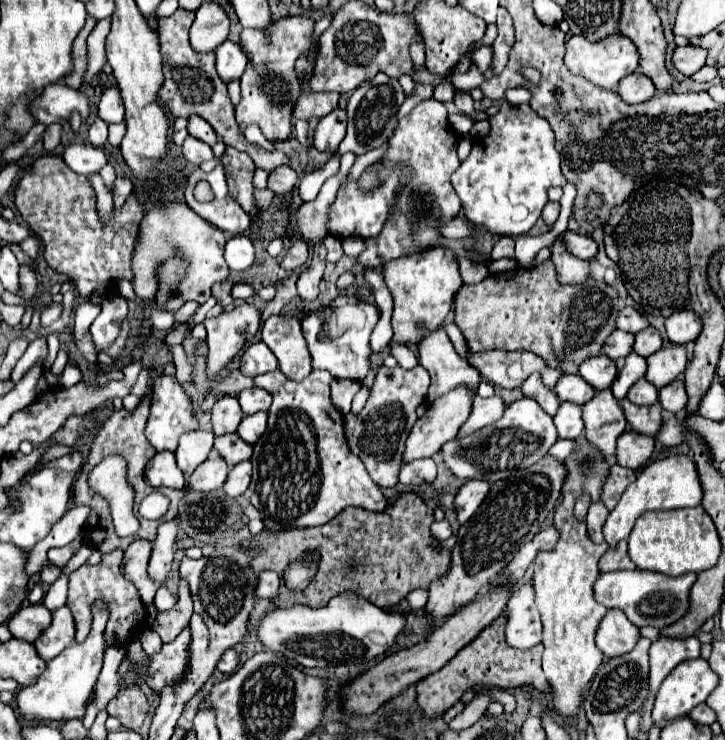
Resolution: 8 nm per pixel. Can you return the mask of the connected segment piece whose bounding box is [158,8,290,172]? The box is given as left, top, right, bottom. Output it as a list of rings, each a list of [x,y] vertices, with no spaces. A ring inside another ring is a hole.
[[[178,8],[168,18],[158,18],[162,72],[164,72],[164,84],[158,90],[158,102],[166,108],[166,112],[172,118],[190,118],[192,114],[204,118],[216,130],[218,138],[224,144],[246,152],[254,160],[254,164],[266,172],[272,172],[272,168],[278,168],[282,164],[288,164],[290,160],[286,154],[282,154],[278,150],[268,152],[266,148],[262,148],[258,144],[250,144],[244,138],[244,134],[236,122],[236,116],[234,116],[234,104],[228,96],[228,86],[216,72],[216,54],[214,52],[198,54],[190,48],[188,28],[192,26],[192,20],[194,20],[194,12],[188,12],[182,8]]]

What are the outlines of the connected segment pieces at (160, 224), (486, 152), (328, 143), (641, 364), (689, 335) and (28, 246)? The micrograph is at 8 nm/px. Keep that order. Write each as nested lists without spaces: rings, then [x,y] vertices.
[[[172,204],[172,206],[152,206],[142,224],[140,224],[140,236],[138,246],[134,250],[134,292],[138,298],[154,300],[158,282],[156,282],[156,268],[166,262],[170,256],[174,256],[174,250],[180,250],[184,258],[190,260],[190,272],[182,280],[178,298],[172,298],[168,302],[168,310],[180,308],[186,300],[196,300],[198,304],[204,304],[212,292],[212,284],[228,278],[228,264],[224,260],[224,244],[226,234],[218,228],[212,228],[204,218],[196,216],[186,204]]]
[[[502,102],[502,104],[500,104],[500,112],[498,112],[496,116],[490,118],[490,132],[488,132],[482,140],[476,140],[476,142],[474,142],[470,156],[468,156],[468,158],[460,164],[460,168],[452,174],[452,186],[456,188],[458,198],[462,200],[462,206],[464,206],[466,218],[472,220],[472,224],[476,224],[476,226],[484,226],[486,230],[490,230],[490,232],[494,232],[494,234],[500,234],[500,236],[512,236],[512,238],[516,238],[516,236],[520,236],[520,234],[526,234],[526,230],[530,230],[530,228],[536,224],[536,220],[540,218],[542,208],[544,208],[546,202],[548,202],[548,196],[546,196],[548,188],[552,188],[552,186],[560,186],[560,188],[562,188],[566,182],[568,182],[568,180],[566,180],[564,174],[560,172],[560,154],[558,154],[558,150],[554,148],[554,132],[552,132],[552,128],[550,128],[550,124],[548,124],[544,118],[540,118],[540,116],[538,116],[528,104],[514,106],[514,104],[508,104],[508,102]]]
[[[336,108],[318,122],[314,132],[314,148],[320,152],[334,154],[344,138],[344,132],[346,132],[346,112]]]
[[[632,352],[630,356],[620,358],[616,364],[618,364],[618,376],[612,384],[612,392],[618,400],[622,400],[626,396],[626,392],[630,390],[630,386],[646,374],[646,358],[636,356]]]
[[[680,310],[666,318],[666,336],[674,344],[688,344],[700,336],[702,320],[692,310]]]
[[[30,236],[30,238],[26,238],[24,242],[20,242],[20,248],[22,248],[22,252],[24,252],[26,256],[36,258],[36,254],[38,254],[38,250],[40,250],[40,242],[38,242],[34,236]]]

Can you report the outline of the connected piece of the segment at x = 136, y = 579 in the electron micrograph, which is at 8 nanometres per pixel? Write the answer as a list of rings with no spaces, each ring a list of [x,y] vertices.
[[[134,540],[126,548],[124,562],[122,562],[124,578],[130,580],[136,586],[136,590],[138,590],[144,604],[152,604],[154,594],[158,590],[156,584],[152,584],[152,580],[148,580],[148,574],[146,574],[150,550],[152,550],[152,544],[148,540]]]

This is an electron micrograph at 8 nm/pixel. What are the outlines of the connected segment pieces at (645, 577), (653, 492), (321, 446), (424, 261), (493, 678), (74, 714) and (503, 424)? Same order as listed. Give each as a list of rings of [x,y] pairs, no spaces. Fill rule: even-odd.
[[[618,570],[600,574],[600,580],[594,584],[594,596],[606,608],[620,608],[626,612],[628,620],[640,626],[666,628],[678,622],[690,608],[690,588],[696,582],[696,574],[688,572],[684,576],[664,576],[662,572],[652,570]]]
[[[672,454],[664,460],[650,462],[638,472],[636,482],[632,482],[626,488],[616,508],[610,512],[604,524],[604,540],[610,546],[616,546],[620,540],[626,540],[630,536],[636,518],[646,510],[672,510],[672,508],[698,506],[700,500],[702,500],[702,486],[696,472],[696,464],[686,454]]]
[[[280,370],[266,372],[254,378],[254,384],[268,390],[274,400],[268,410],[268,430],[254,444],[254,454],[250,460],[254,466],[250,500],[264,514],[264,524],[272,532],[284,528],[322,526],[348,506],[362,506],[372,512],[382,512],[388,504],[388,498],[382,496],[380,486],[370,480],[364,464],[348,448],[344,436],[344,417],[332,405],[330,382],[332,374],[328,370],[312,370],[310,376],[302,382],[290,380]]]
[[[434,248],[396,258],[382,266],[384,282],[394,298],[394,314],[392,314],[392,330],[394,338],[386,346],[386,350],[370,354],[370,370],[378,370],[384,366],[384,358],[390,356],[390,348],[394,344],[414,344],[418,346],[426,332],[434,332],[440,328],[452,308],[454,294],[462,286],[462,278],[458,272],[458,260],[452,252],[434,252]]]
[[[500,614],[470,644],[466,644],[466,648],[462,648],[442,670],[438,670],[438,672],[434,672],[434,674],[416,682],[416,702],[418,702],[418,708],[420,708],[420,712],[424,714],[426,720],[434,720],[434,718],[442,716],[450,706],[454,706],[462,698],[464,690],[468,686],[474,686],[474,684],[510,690],[510,688],[518,688],[520,684],[528,682],[536,690],[544,692],[548,696],[552,694],[552,686],[544,678],[544,672],[542,672],[542,666],[540,666],[542,646],[536,644],[536,646],[526,648],[526,650],[508,646],[506,634],[504,634],[506,622],[508,622],[508,616]]]
[[[102,600],[94,602],[92,606],[92,630],[88,638],[78,644],[74,642],[72,646],[64,648],[60,656],[48,662],[44,674],[38,678],[34,686],[22,688],[18,692],[18,708],[26,718],[38,718],[38,720],[70,720],[70,718],[82,718],[86,710],[86,700],[92,694],[100,670],[102,670],[102,658],[106,650],[104,642],[104,628],[108,622],[108,604]]]
[[[520,398],[512,404],[506,406],[506,412],[504,416],[496,422],[496,424],[490,424],[462,440],[450,440],[448,444],[442,446],[440,454],[444,458],[444,464],[450,468],[450,472],[458,478],[464,478],[464,480],[488,480],[488,482],[496,482],[496,480],[508,480],[524,470],[528,470],[532,464],[536,464],[540,458],[544,458],[548,454],[548,450],[554,446],[554,442],[558,440],[558,432],[556,432],[556,426],[552,422],[552,416],[548,416],[540,404],[532,398]]]

